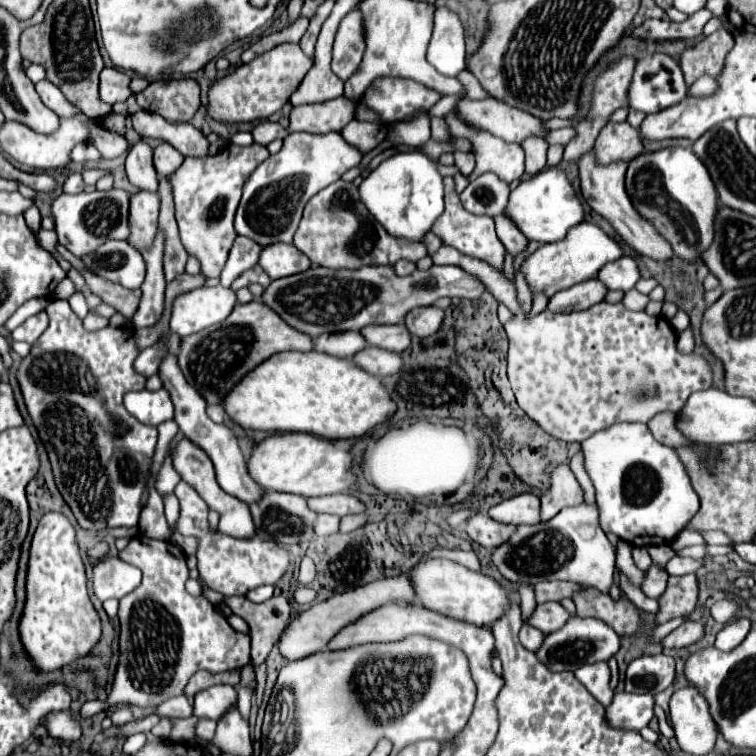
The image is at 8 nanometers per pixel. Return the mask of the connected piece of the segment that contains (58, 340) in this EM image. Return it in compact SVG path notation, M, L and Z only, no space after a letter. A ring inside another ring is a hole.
M53 299L45 311L49 315L49 327L33 343L31 353L21 361L17 381L31 421L45 445L55 485L63 501L71 507L81 529L99 531L107 527L135 527L137 515L143 507L141 495L147 487L157 443L157 429L139 423L123 405L123 395L127 391L141 391L147 383L147 379L133 367L139 355L135 333L129 327L87 331L65 299ZM127 519L133 519L133 525L129 525Z

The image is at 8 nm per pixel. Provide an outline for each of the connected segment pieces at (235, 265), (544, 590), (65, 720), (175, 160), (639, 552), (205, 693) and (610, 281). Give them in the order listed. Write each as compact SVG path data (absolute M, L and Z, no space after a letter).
M237 237L235 243L233 243L233 249L229 253L229 259L221 271L221 285L223 287L231 287L231 283L241 275L245 273L247 269L255 267L257 261L259 261L259 253L261 253L261 245L253 243L251 239L245 239L245 237Z
M551 581L551 583L539 583L533 587L535 589L535 601L545 603L545 601L561 601L561 595L567 595L575 589L575 583L569 581Z
M63 709L63 711L51 711L45 715L43 721L47 733L51 737L59 737L59 739L69 739L69 741L79 741L83 731L79 721L73 717L71 709Z
M159 143L153 151L153 165L157 169L157 175L171 175L181 167L183 161L185 157L169 143Z
M633 547L633 561L635 561L637 569L641 569L641 571L649 569L649 565L651 565L651 557L645 547Z
M211 685L195 695L195 715L205 719L219 719L227 707L237 703L237 691L231 685Z
M621 257L613 263L607 263L601 269L601 275L597 275L609 289L621 289L629 291L635 287L635 283L641 279L641 271L637 267L637 261L633 257Z

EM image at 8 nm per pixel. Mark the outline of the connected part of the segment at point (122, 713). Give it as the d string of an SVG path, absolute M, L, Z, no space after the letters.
M119 705L119 707L115 707L115 711L111 713L111 719L113 719L113 725L125 725L129 719L133 719L131 707L129 707L129 705Z

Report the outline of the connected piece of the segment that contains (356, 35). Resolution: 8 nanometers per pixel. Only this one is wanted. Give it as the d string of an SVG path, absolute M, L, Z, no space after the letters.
M353 9L339 25L333 43L331 69L339 79L349 79L357 71L365 51L365 25L361 11Z

